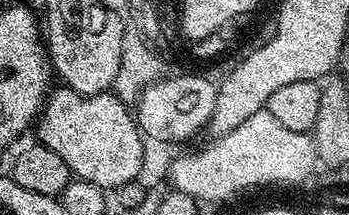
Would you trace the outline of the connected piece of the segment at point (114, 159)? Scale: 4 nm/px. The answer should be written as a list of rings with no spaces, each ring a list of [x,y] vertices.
[[[115,94],[81,95],[76,101],[78,102],[73,106],[72,113],[65,120],[52,120],[41,130],[43,147],[54,150],[54,154],[58,154],[62,162],[66,162],[73,177],[96,184],[103,190],[119,190],[123,184],[137,179],[144,168],[146,140],[138,127],[137,117],[128,113],[131,112],[129,105],[121,102]]]

